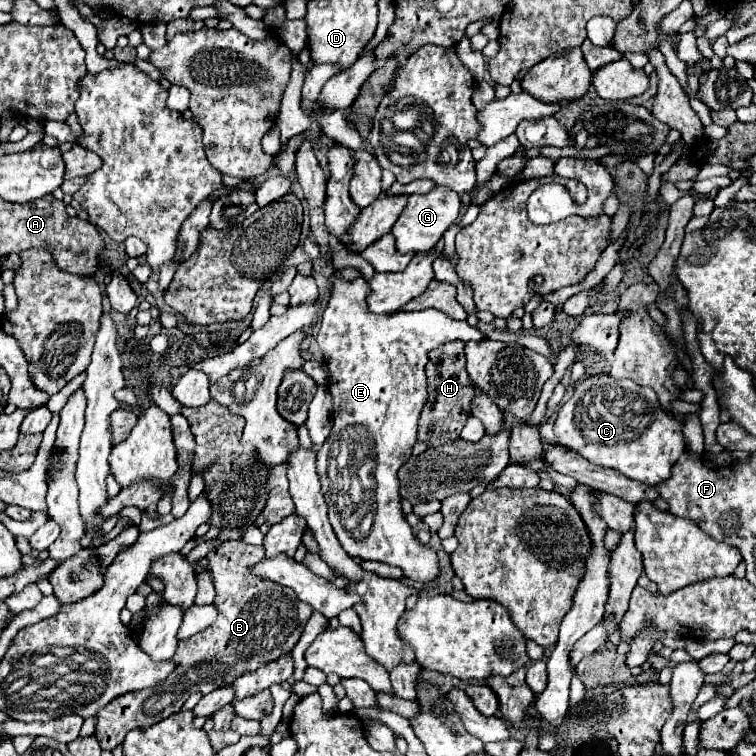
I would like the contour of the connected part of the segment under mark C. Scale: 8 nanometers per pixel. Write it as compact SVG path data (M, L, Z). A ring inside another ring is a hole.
M611 376L587 378L581 384L577 384L573 396L559 408L553 430L555 430L555 438L559 440L559 444L575 450L577 454L587 458L589 462L619 470L627 478L637 480L637 482L645 482L651 486L669 478L671 466L685 450L681 422L661 406L657 394L651 388L637 386L631 380L615 380Z

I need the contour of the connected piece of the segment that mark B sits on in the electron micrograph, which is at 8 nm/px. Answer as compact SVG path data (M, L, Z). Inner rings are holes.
M223 542L207 554L217 590L215 606L219 608L219 616L215 624L187 640L179 640L179 648L173 656L179 664L179 672L175 672L167 684L119 696L119 700L113 700L107 708L97 712L95 736L103 750L113 750L123 744L129 730L157 724L159 720L179 712L193 692L209 694L217 688L231 686L239 676L255 672L259 666L265 666L295 648L313 608L299 600L291 588L249 574L249 566L259 562L263 556L263 546L249 546L245 542Z

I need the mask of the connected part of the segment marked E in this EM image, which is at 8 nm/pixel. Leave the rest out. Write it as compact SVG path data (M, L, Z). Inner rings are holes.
M337 276L317 334L321 356L331 372L329 392L333 396L333 428L317 452L321 492L329 506L333 530L349 556L399 566L407 578L429 582L439 574L437 554L431 546L421 546L419 540L415 540L411 526L405 520L397 472L409 460L417 442L417 420L427 400L425 366L429 362L429 352L449 340L479 342L485 336L479 328L431 308L419 312L399 310L395 314L373 314L367 308L369 292L371 288L363 276L353 280ZM351 446L367 446L375 452L375 488L367 490L367 496L353 504L353 508L375 510L359 514L359 524L345 524L345 510L339 510L351 508L349 498L343 496L339 478L339 470L353 450ZM367 518L373 522L367 524Z

